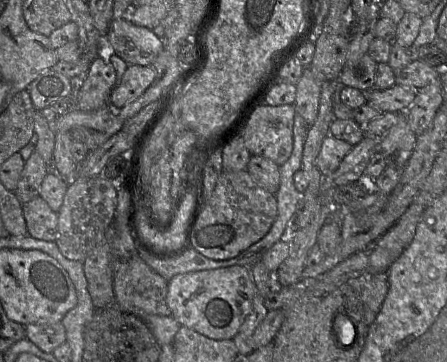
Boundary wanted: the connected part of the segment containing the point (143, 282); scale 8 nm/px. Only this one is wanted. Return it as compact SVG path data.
M139 256L129 260L113 260L113 289L115 305L124 312L171 316L171 310L166 303L167 281Z

